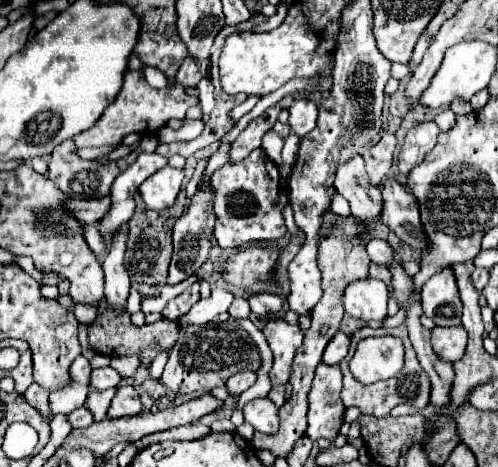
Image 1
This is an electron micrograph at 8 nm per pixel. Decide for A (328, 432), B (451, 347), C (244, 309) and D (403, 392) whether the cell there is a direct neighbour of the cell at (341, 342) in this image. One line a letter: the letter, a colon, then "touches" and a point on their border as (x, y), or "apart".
A: touches (329, 365)
B: apart
C: apart
D: touches (347, 352)

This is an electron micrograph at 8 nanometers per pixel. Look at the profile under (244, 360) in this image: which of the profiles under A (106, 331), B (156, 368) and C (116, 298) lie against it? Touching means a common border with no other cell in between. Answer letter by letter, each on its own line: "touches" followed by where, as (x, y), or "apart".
A: touches (176, 341)
B: touches (165, 364)
C: apart

